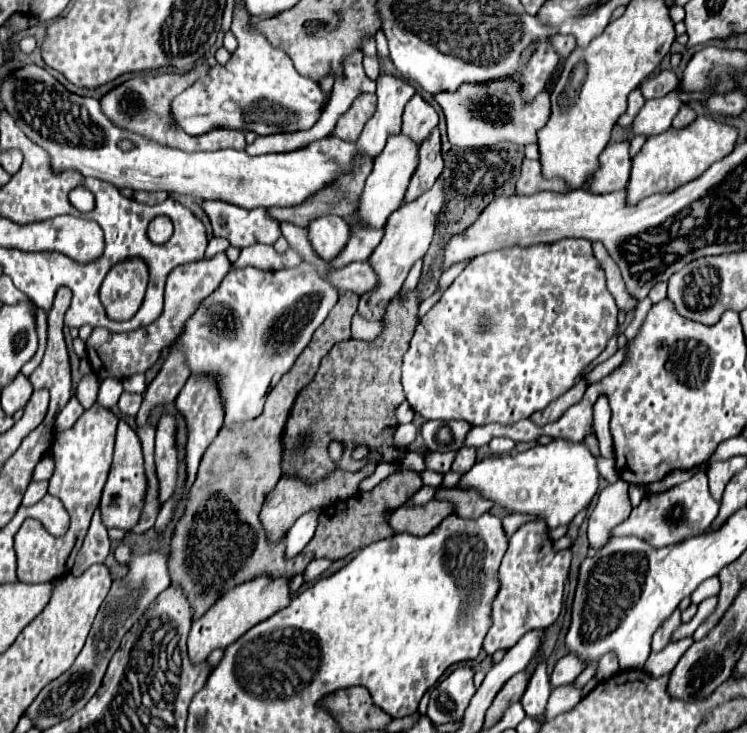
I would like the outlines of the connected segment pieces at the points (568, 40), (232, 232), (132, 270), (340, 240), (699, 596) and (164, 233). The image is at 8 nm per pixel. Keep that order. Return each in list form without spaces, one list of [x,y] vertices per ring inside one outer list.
[[[555,34],[551,38],[551,44],[559,52],[561,60],[565,60],[573,52],[573,48],[575,48],[575,38],[573,36],[563,36],[563,34]]]
[[[203,202],[203,210],[213,226],[213,236],[227,238],[235,248],[275,244],[281,236],[279,224],[267,216],[265,208],[243,210],[229,202]]]
[[[139,258],[119,262],[101,286],[101,302],[111,320],[129,320],[139,310],[147,288],[147,266]]]
[[[325,216],[307,224],[307,238],[315,254],[323,260],[333,260],[343,250],[349,232],[349,224],[339,216]]]
[[[713,576],[713,578],[709,578],[707,582],[703,582],[693,594],[691,594],[691,600],[693,600],[693,604],[699,604],[699,602],[703,602],[707,596],[711,598],[711,596],[717,596],[719,594],[719,578],[717,576]]]
[[[157,216],[157,218],[151,220],[151,224],[149,224],[147,230],[149,230],[149,234],[147,234],[149,240],[161,244],[161,242],[167,242],[167,240],[171,238],[171,234],[173,234],[173,224],[171,224],[171,220],[165,218],[165,216]]]

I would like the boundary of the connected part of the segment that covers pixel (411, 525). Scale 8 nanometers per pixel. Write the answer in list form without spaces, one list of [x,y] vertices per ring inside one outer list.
[[[431,500],[421,506],[401,506],[391,514],[391,528],[395,532],[409,532],[413,536],[425,536],[437,528],[447,516],[455,514],[455,506],[447,500]]]

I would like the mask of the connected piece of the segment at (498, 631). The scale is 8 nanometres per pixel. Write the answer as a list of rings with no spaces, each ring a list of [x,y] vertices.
[[[543,520],[523,524],[509,538],[509,548],[499,568],[501,590],[493,602],[493,624],[483,642],[483,650],[489,656],[497,650],[509,650],[523,634],[531,630],[545,630],[557,620],[561,612],[563,584],[569,574],[569,564],[571,550],[553,550],[549,526]]]

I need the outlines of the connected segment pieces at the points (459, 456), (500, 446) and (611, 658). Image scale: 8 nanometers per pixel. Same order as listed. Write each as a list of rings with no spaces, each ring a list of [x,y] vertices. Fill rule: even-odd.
[[[465,446],[465,448],[461,448],[461,450],[455,454],[455,460],[453,460],[451,470],[457,470],[457,472],[469,472],[473,464],[475,464],[475,448]]]
[[[493,438],[489,442],[489,448],[493,454],[503,454],[503,452],[511,452],[515,448],[515,442],[511,438]]]
[[[610,652],[605,654],[598,663],[597,673],[595,679],[598,682],[608,680],[611,676],[615,676],[619,671],[617,657],[614,653]]]

